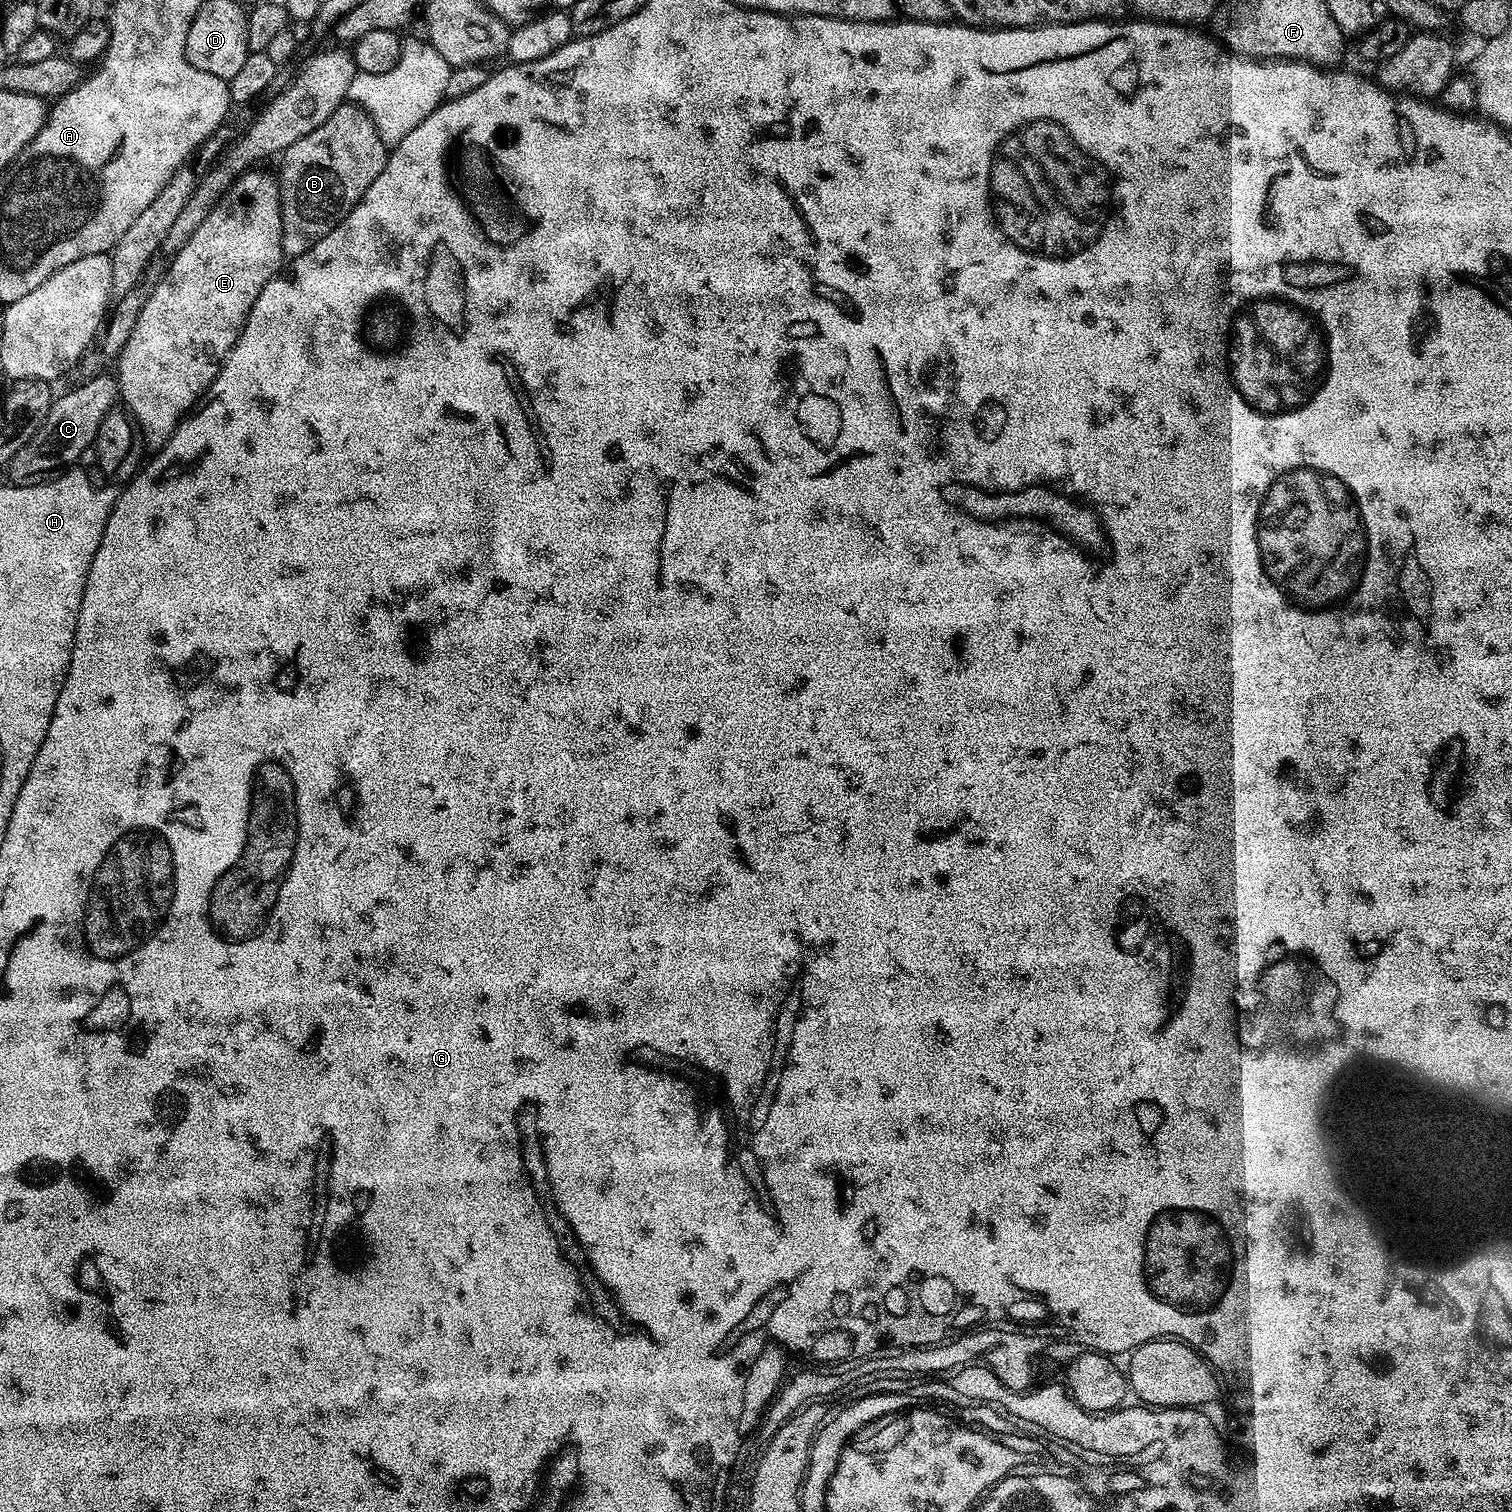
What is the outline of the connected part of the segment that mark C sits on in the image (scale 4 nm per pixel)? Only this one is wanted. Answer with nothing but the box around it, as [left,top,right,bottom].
[6,375,120,486]

